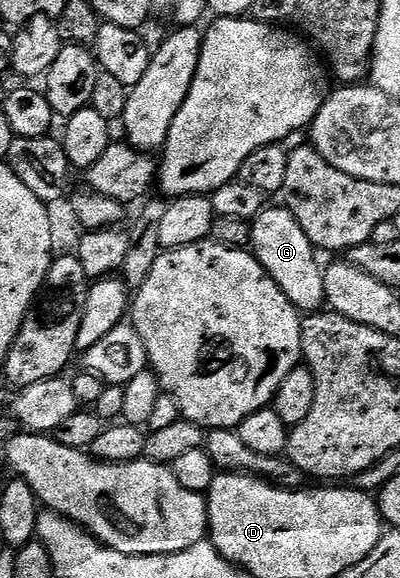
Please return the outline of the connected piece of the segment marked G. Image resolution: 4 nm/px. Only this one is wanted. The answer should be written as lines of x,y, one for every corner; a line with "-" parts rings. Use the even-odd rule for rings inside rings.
269,205
257,218
252,219
252,241
250,249
266,268
266,272
282,288
282,292
292,301
297,310
301,312
316,312
325,305
324,272
325,267
320,266
318,251
312,245
310,236
302,232
302,224
294,220
294,216
283,205

